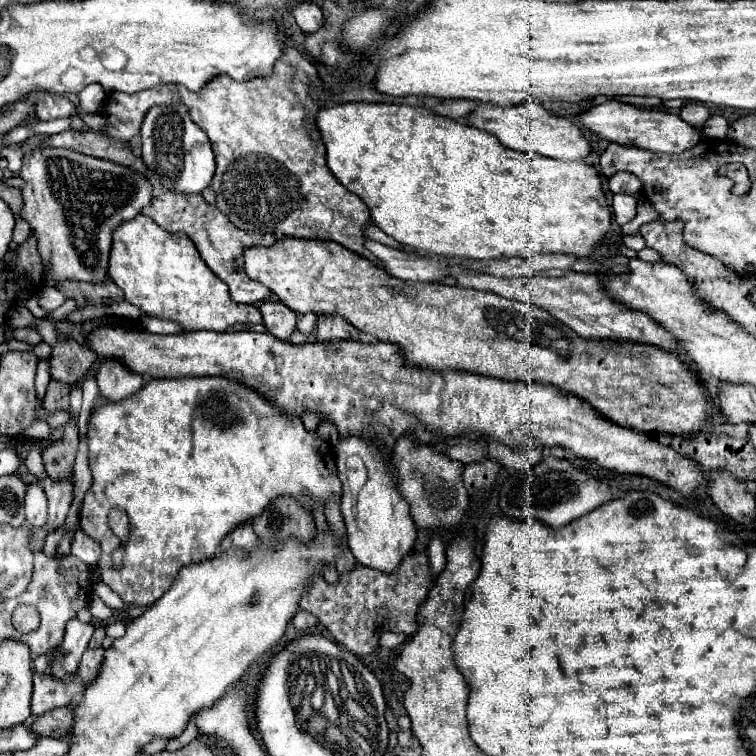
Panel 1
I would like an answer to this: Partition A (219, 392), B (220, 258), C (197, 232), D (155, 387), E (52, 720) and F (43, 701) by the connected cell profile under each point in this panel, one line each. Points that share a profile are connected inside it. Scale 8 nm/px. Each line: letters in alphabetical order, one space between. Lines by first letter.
A D
B C
E
F

